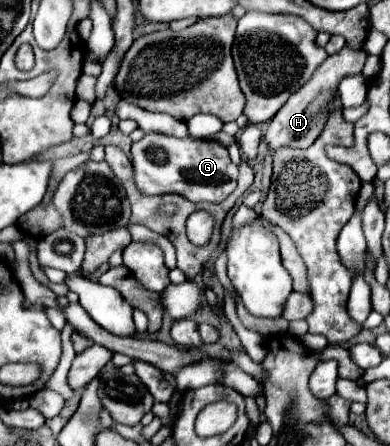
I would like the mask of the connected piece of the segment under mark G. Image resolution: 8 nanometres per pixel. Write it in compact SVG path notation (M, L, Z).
M146 133L138 143L132 143L132 167L140 193L176 193L194 203L222 203L236 189L238 179L238 167L230 161L226 147L214 141L176 139L164 133Z

